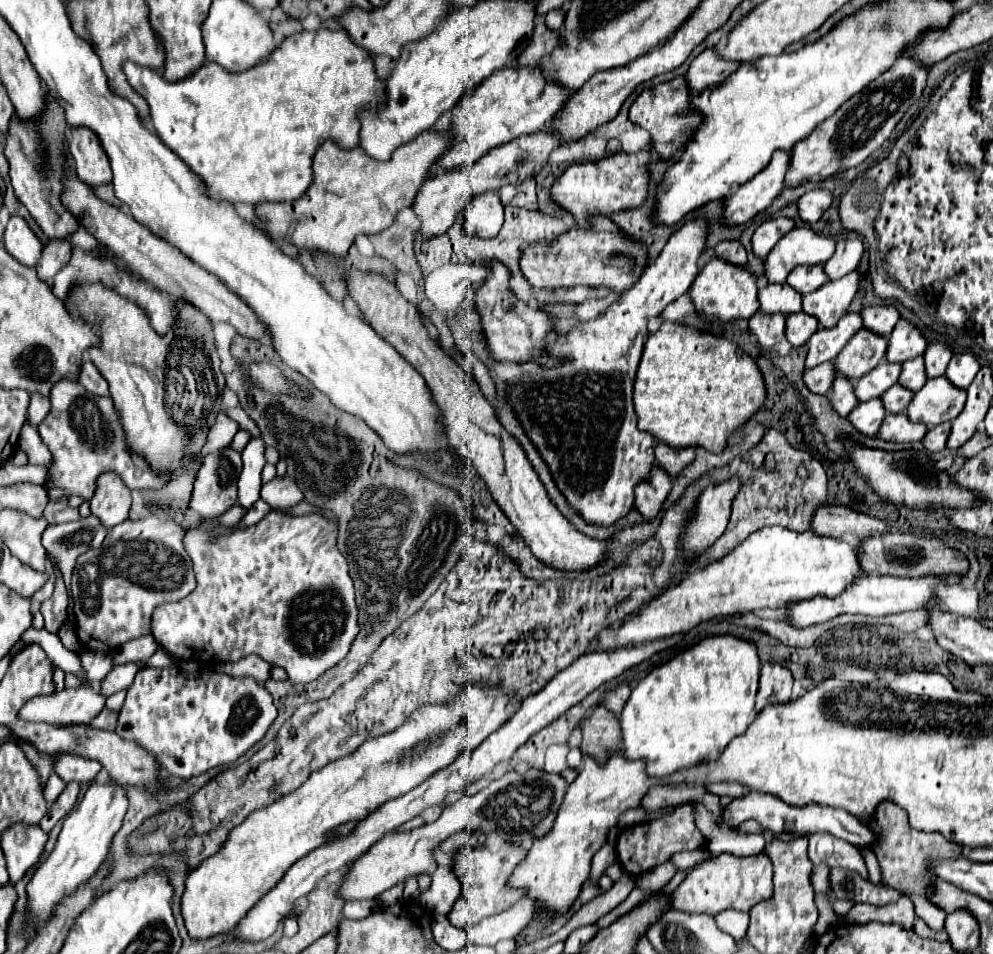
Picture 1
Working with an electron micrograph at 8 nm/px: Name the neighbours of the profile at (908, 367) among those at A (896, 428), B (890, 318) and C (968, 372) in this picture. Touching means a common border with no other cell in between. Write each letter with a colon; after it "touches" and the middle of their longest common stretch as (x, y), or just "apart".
A: apart
B: apart
C: apart

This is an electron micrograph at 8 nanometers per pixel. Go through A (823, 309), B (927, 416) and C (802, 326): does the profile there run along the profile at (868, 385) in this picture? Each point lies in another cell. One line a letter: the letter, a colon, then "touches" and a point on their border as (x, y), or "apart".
A: apart
B: apart
C: apart

